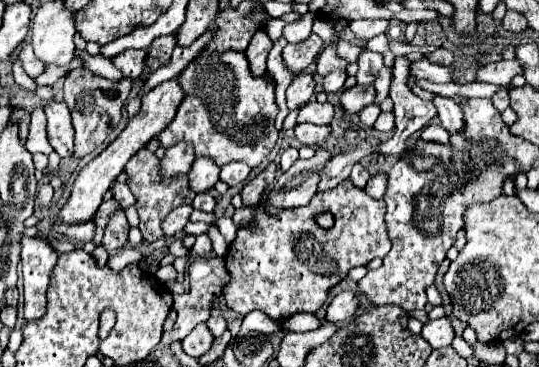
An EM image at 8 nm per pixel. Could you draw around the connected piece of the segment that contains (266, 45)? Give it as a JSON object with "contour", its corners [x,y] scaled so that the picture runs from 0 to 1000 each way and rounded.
{"contour":[[[481,79],[481,84],[469,95],[469,106],[466,106],[466,117],[462,117],[458,139],[455,139],[458,166],[462,166],[466,204],[488,204],[488,199],[495,193],[492,166],[495,166],[495,150],[499,150],[499,134],[503,134],[503,128],[506,128],[506,112],[503,112],[499,95],[492,90],[492,79]]]}

